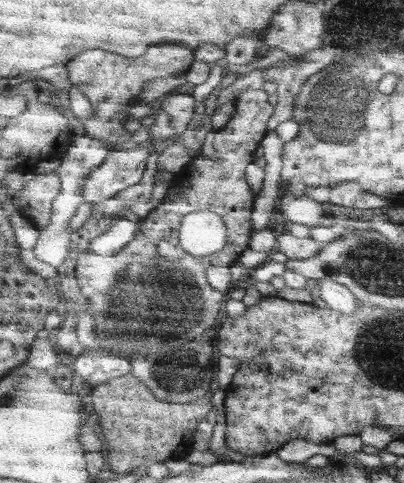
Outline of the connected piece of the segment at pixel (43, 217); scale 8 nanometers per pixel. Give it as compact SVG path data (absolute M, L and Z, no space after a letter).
M57 172L38 174L19 191L20 207L39 227L52 221L54 200L61 192L61 177Z

